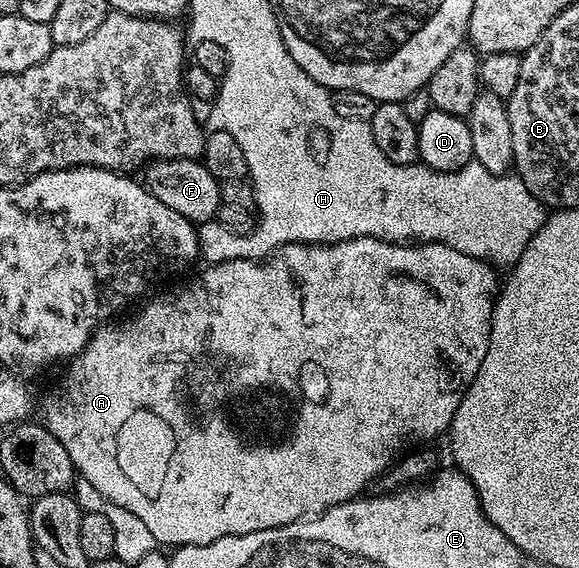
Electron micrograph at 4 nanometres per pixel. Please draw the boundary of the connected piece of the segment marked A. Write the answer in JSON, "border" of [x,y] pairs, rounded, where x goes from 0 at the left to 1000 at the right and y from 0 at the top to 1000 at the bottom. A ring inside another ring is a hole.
{"border":[[[615,417],[577,431],[487,431],[485,437],[472,440],[456,456],[408,452],[402,460],[356,465],[351,474],[354,475],[335,495],[323,496],[314,509],[306,509],[301,516],[285,516],[280,523],[268,525],[266,530],[252,528],[242,542],[230,548],[238,548],[238,551],[225,549],[214,562],[202,562],[193,569],[181,569],[169,576],[143,611],[143,618],[117,637],[116,648],[119,651],[107,660],[105,673],[73,706],[67,706],[67,727],[71,720],[73,734],[69,739],[78,754],[88,759],[88,766],[95,766],[95,773],[102,773],[102,780],[109,780],[109,787],[116,787],[116,801],[123,801],[123,815],[136,835],[138,845],[157,850],[157,857],[164,857],[164,864],[171,864],[171,871],[178,871],[192,886],[226,900],[226,907],[235,907],[250,923],[254,935],[261,935],[266,954],[273,961],[356,960],[387,945],[411,945],[434,935],[473,931],[546,910],[547,905],[561,901],[563,896],[589,889],[594,882],[611,880],[629,863],[623,859],[636,847],[648,845],[658,831],[660,838],[680,817],[682,806],[694,796],[691,790],[705,776],[741,776],[746,769],[758,768],[760,762],[763,768],[782,741],[786,724],[793,717],[800,695],[813,681],[820,660],[827,660],[834,632],[841,625],[841,604],[851,567],[851,533],[862,516],[860,475],[850,465],[824,454],[810,454],[798,444],[786,442],[784,437],[751,424],[687,428],[646,417]]]}

